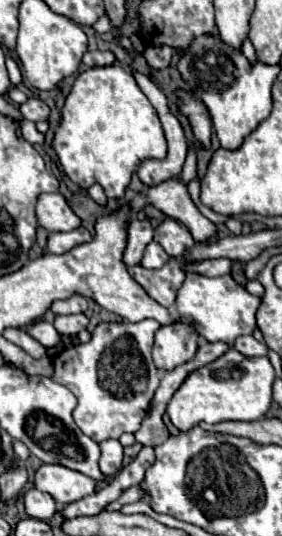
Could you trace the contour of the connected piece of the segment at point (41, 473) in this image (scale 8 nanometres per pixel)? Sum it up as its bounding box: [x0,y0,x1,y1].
[34,464,96,504]

